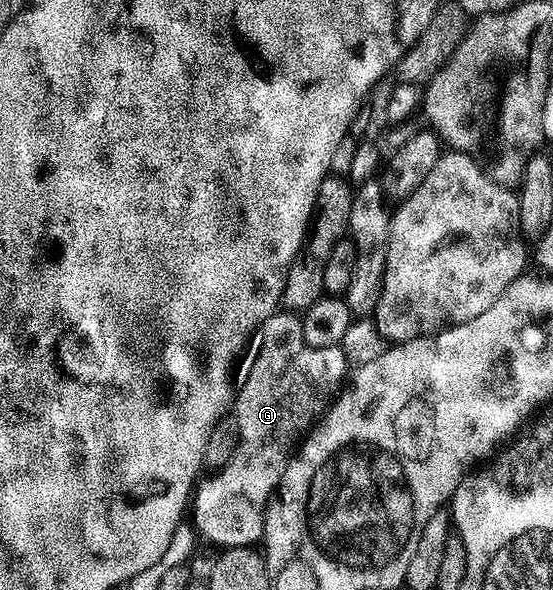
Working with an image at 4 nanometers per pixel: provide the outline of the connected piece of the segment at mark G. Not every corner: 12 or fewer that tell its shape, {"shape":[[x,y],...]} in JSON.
{"shape":[[278,310],[235,392],[239,446],[196,485],[222,549],[262,539],[303,434],[347,380],[340,346]]}

